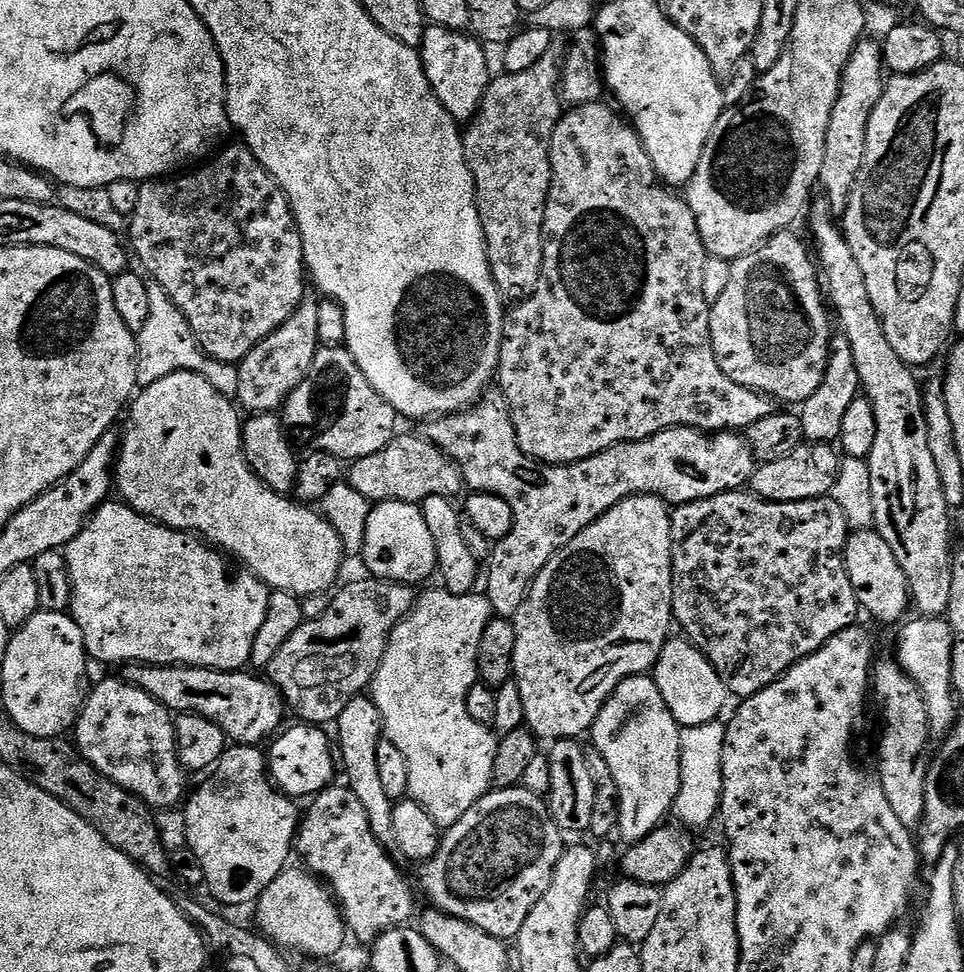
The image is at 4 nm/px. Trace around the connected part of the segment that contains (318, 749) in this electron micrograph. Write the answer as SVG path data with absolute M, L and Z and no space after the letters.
M296 722L293 725L293 728L285 727L267 745L268 775L284 795L293 798L301 798L300 796L311 798L323 792L325 788L333 787L335 780L332 779L336 774L338 776L338 760L334 755L333 741L331 739L328 741L328 736L324 733L327 731L323 727L303 722Z

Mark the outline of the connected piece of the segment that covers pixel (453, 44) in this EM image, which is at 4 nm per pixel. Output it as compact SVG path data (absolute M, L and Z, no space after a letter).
M425 27L424 40L419 49L424 73L442 106L458 122L471 122L484 100L490 83L488 56L485 45L475 36L455 32L449 28Z

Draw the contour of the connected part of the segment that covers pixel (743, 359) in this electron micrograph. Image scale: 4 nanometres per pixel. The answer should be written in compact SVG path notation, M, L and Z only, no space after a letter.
M792 230L779 232L750 254L731 261L728 281L720 297L710 304L710 338L718 366L722 366L722 374L738 386L751 388L773 401L785 400L788 406L803 404L814 390L818 390L818 386L822 386L834 335L834 320L818 279L817 265L810 255L809 245L807 248L794 233Z

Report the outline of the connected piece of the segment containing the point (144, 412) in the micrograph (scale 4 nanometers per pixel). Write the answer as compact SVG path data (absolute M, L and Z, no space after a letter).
M176 372L170 374L168 377L159 378L152 385L146 385L139 389L138 395L131 401L130 407L126 412L126 420L128 416L128 425L125 426L124 432L122 431L122 439L120 442L120 447L116 453L116 462L114 465L114 488L118 493L120 491L119 499L123 501L123 503L127 504L129 508L134 509L136 512L140 512L142 515L147 516L150 520L155 520L158 524L163 524L165 528L177 528L180 532L190 532L195 534L197 537L203 538L209 545L215 546L221 553L227 554L229 552L230 555L233 556L236 560L241 560L242 563L245 564L247 571L258 577L260 580L264 581L265 584L268 585L269 589L275 590L277 592L289 592L290 594L294 594L295 596L301 598L314 597L318 595L320 592L329 591L335 585L336 579L338 578L339 566L343 563L346 555L343 548L343 542L340 541L338 534L335 532L334 526L330 524L327 518L321 514L315 507L305 506L295 499L289 498L287 495L272 492L262 483L260 479L257 478L254 473L250 470L250 466L246 462L246 458L244 457L244 433L242 431L242 416L238 411L237 405L233 403L231 399L227 396L223 396L222 393L219 393L218 390L214 388L206 380L204 377L200 377L198 374L194 372Z

